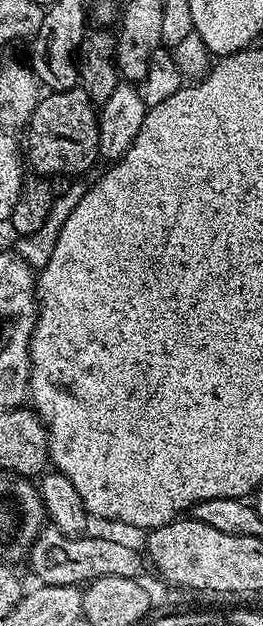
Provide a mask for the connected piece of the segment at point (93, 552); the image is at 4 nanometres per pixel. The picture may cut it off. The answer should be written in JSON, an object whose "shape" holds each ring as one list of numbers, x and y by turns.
{"shape":[[53,524,42,527,37,540,30,548,28,563,30,570,38,577,43,586,76,586,89,584,95,578,120,576,121,578,141,579,144,554,141,549,129,546,126,542,117,542,114,538,69,538,64,536]]}

